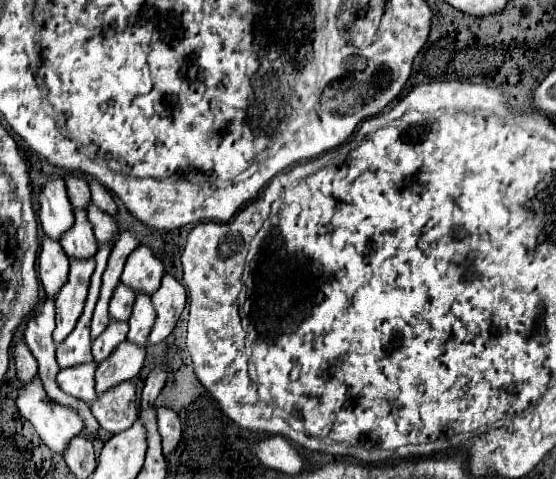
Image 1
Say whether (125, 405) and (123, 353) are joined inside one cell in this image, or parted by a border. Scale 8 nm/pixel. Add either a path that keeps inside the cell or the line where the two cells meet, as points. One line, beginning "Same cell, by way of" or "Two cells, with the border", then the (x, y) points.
Two cells, with the border (97, 395), (113, 388), (116, 384), (120, 384), (120, 382), (133, 380)

